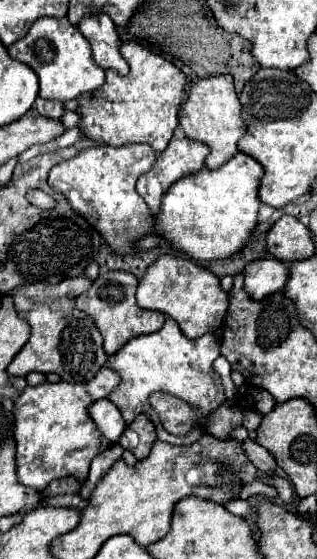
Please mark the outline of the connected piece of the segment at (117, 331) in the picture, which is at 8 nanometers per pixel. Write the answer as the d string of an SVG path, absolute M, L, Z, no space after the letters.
M108 270L108 272L102 272L92 282L92 286L76 298L76 308L86 312L88 316L92 316L94 324L102 332L104 350L106 350L108 356L116 354L134 336L152 334L152 332L160 330L166 322L164 314L154 312L154 310L144 310L136 304L136 298L134 298L136 286L138 286L138 278L134 274L122 272L122 270Z

